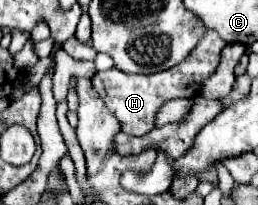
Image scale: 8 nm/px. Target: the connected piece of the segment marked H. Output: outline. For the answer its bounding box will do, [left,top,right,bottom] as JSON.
[91,31,227,135]

